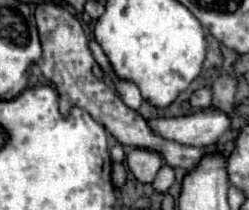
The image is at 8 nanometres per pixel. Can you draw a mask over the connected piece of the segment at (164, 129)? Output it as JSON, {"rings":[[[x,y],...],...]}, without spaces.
{"rings":[[[208,106],[180,118],[150,118],[146,122],[152,132],[156,132],[156,136],[164,136],[164,140],[176,140],[178,144],[196,148],[216,144],[230,126],[230,118],[226,116],[226,112],[216,106]]]}

